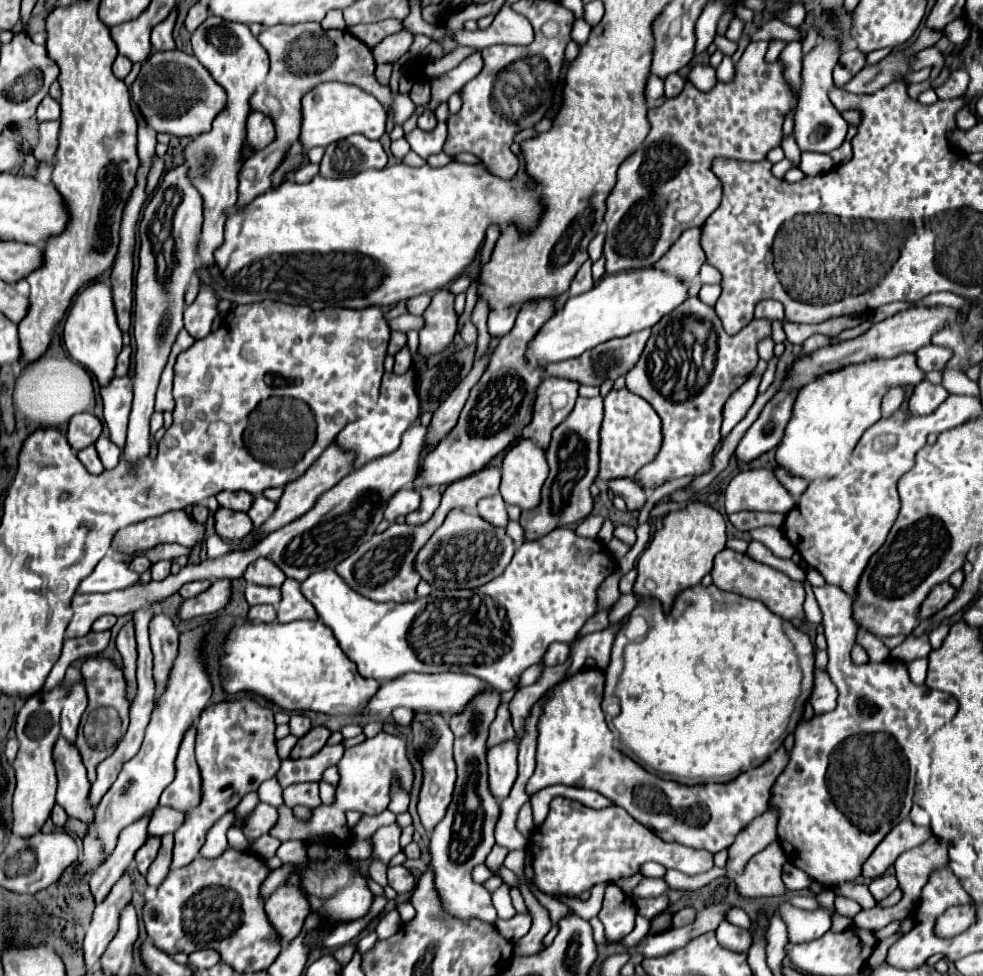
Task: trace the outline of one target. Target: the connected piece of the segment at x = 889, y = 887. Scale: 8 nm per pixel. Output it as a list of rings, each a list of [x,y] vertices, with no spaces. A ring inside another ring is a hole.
[[[882,875],[882,877],[872,879],[868,887],[870,887],[870,893],[874,895],[874,899],[880,901],[898,889],[898,879],[896,879],[896,875]]]

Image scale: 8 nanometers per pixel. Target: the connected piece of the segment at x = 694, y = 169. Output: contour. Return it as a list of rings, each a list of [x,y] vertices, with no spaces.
[[[752,41],[736,65],[736,77],[732,83],[718,83],[712,91],[704,93],[686,79],[686,87],[678,97],[666,99],[662,107],[648,109],[650,133],[644,143],[620,165],[618,183],[606,199],[606,273],[650,267],[672,247],[684,229],[704,225],[706,217],[710,217],[722,199],[722,181],[712,171],[714,159],[724,157],[750,163],[762,161],[770,149],[780,145],[784,115],[796,107],[796,97],[782,77],[782,65],[778,61],[764,61],[766,51],[768,41]]]

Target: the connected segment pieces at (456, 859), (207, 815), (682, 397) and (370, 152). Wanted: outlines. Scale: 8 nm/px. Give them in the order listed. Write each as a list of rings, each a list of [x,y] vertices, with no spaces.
[[[496,691],[476,697],[466,713],[450,717],[450,729],[454,733],[454,761],[458,765],[458,781],[454,789],[454,801],[446,817],[430,833],[430,867],[434,871],[434,887],[438,891],[442,909],[458,921],[484,921],[496,923],[496,909],[490,893],[472,881],[470,873],[476,865],[484,863],[494,845],[494,825],[498,821],[498,801],[490,795],[486,775],[486,737],[488,727],[494,721],[500,695]]]
[[[252,695],[208,705],[202,711],[196,729],[196,761],[202,777],[202,799],[196,807],[184,813],[184,823],[174,833],[172,869],[184,867],[194,861],[212,825],[222,815],[232,811],[234,805],[238,805],[240,797],[244,797],[244,793],[256,791],[266,779],[272,779],[280,769],[274,735],[274,711],[256,701]]]
[[[688,297],[670,317],[654,325],[638,365],[626,375],[626,389],[648,401],[662,419],[662,453],[634,477],[644,491],[650,493],[672,479],[702,477],[712,471],[722,407],[730,393],[750,377],[758,363],[758,343],[770,335],[772,325],[766,319],[752,319],[738,335],[726,335],[714,309],[698,297]]]
[[[352,135],[326,147],[324,159],[320,163],[320,175],[330,179],[350,177],[366,169],[382,169],[386,161],[388,157],[380,141]]]

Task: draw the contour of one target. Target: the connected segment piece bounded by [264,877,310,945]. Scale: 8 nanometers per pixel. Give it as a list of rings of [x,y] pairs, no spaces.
[[[296,877],[266,901],[264,911],[284,945],[300,935],[310,909],[306,897],[298,889]]]

